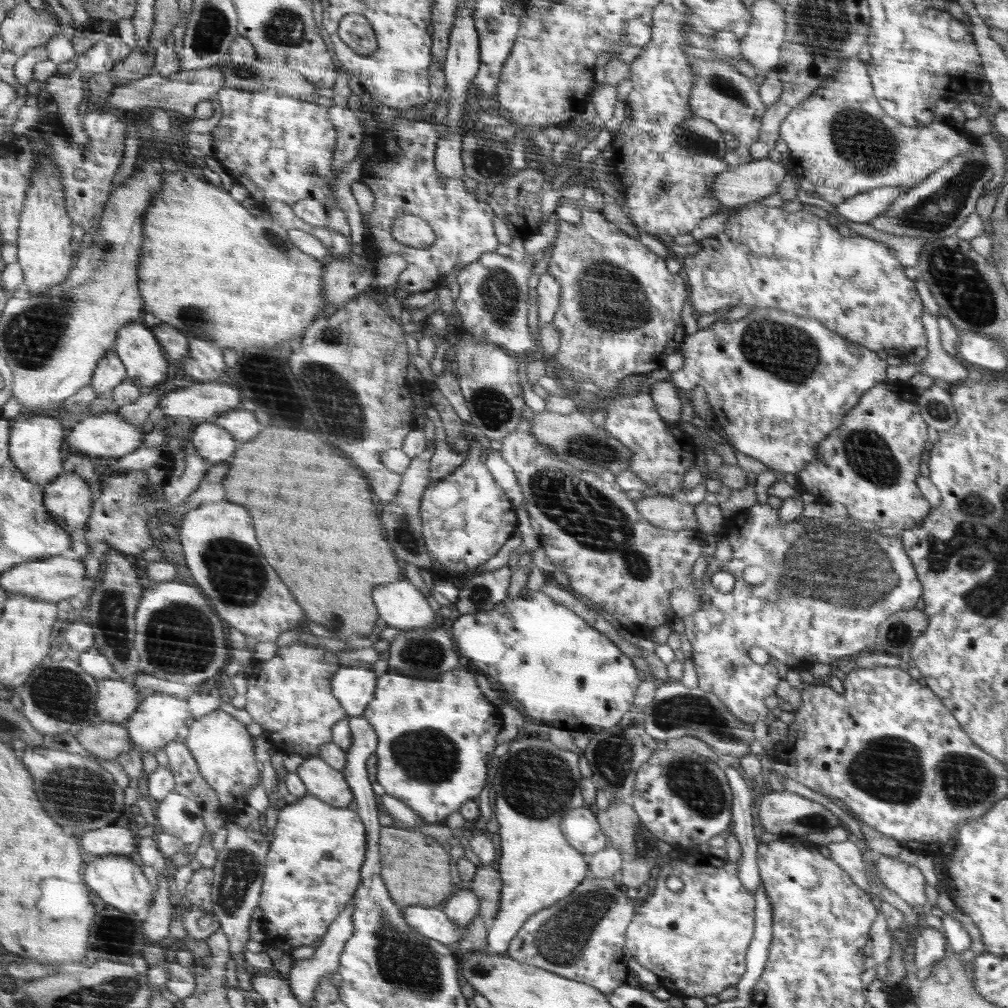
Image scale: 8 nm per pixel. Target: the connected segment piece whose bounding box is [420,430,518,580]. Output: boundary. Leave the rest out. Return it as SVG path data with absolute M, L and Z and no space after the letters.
M466 430L460 437L471 444L465 464L453 474L429 483L420 505L423 540L432 560L430 572L450 580L459 578L466 570L472 572L472 569L490 560L518 526L510 498L494 481L488 467L480 462L479 441Z

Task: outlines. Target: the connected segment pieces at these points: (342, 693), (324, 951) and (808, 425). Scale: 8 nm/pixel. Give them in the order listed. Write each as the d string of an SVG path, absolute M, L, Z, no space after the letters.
M356 663L340 667L331 680L334 695L346 709L348 717L363 714L371 700L375 698L376 674L370 663Z
M353 897L344 906L344 912L332 924L327 935L320 942L319 948L309 960L299 960L293 963L293 968L287 978L291 990L299 998L301 1004L314 1004L314 990L320 978L331 976L337 971L342 949L346 942L353 936L352 911L354 911Z
M756 307L744 318L736 321L719 320L712 323L709 328L699 329L694 334L687 335L683 340L683 346L680 347L684 357L682 368L671 372L668 380L676 386L679 394L683 399L688 396L688 392L693 391L696 386L704 388L709 397L710 408L715 411L715 424L721 426L729 446L739 450L742 454L752 457L760 461L766 467L780 471L782 473L798 474L810 463L818 460L818 446L822 440L826 439L828 434L835 428L838 428L844 420L844 415L858 404L858 400L864 394L879 384L889 382L888 368L892 368L892 364L888 364L886 353L881 351L873 351L864 345L856 343L856 341L848 340L847 337L840 336L839 333L832 332L827 325L820 323L819 320L813 319L811 316L800 316L792 311L783 311L778 308Z

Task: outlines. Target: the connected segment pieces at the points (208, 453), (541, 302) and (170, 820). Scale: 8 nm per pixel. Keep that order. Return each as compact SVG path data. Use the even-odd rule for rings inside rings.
M217 422L201 424L193 443L210 465L224 462L236 452L236 438Z
M546 271L535 280L534 287L538 293L538 322L540 325L552 323L562 299L562 285Z
M174 791L160 802L156 818L164 831L178 835L187 844L194 844L206 834L205 812L201 804Z

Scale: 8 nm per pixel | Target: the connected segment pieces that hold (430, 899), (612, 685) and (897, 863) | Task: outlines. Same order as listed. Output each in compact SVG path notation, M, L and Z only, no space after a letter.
M400 826L381 827L379 830L379 852L384 852L384 876L388 880L388 892L392 892L392 900L403 907L422 906L438 907L442 900L446 900L452 892L452 880L450 880L450 858L448 852L436 842L436 838L422 834L421 831L405 829Z
M529 592L527 594L520 594L518 598L504 598L501 602L494 605L492 611L478 611L472 614L460 615L454 626L452 626L452 639L456 642L456 650L467 664L474 664L476 668L480 668L485 676L492 676L492 678L498 680L498 682L504 684L506 692L510 692L512 698L520 700L523 704L526 712L533 719L540 723L546 722L546 724L554 724L554 728L564 731L590 731L592 729L599 728L612 728L616 724L622 722L623 716L631 710L634 706L636 688L639 688L640 678L638 678L638 670L634 668L634 664L630 662L627 653L623 652L623 649L612 641L609 637L601 633L599 629L594 629L581 617L567 606L555 602L550 596L547 596L544 592Z
M882 855L874 864L876 875L910 906L924 906L924 874L914 864Z

